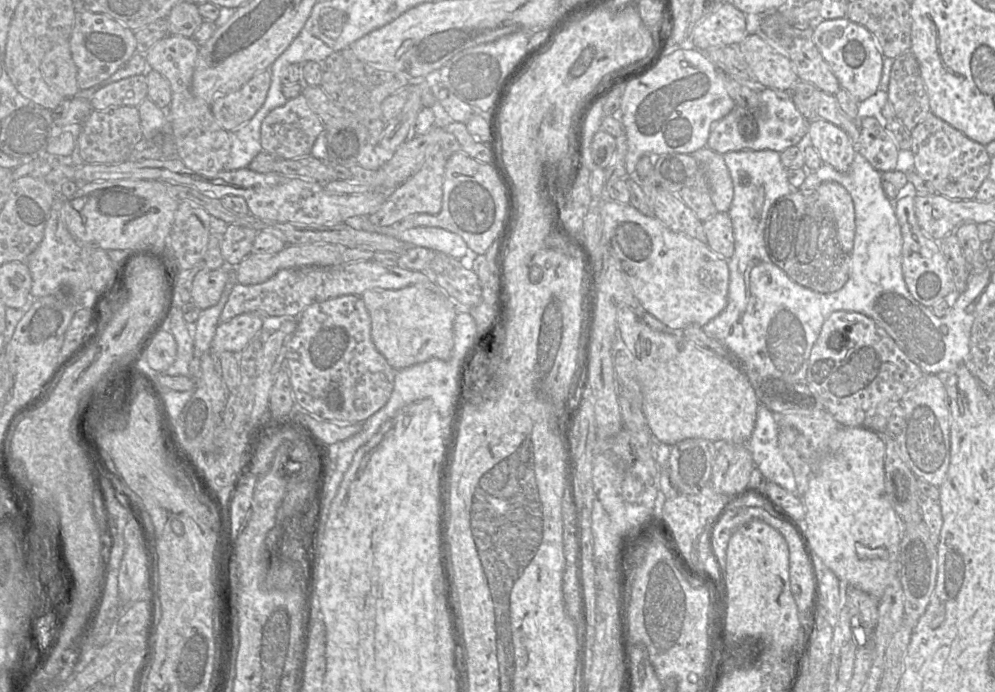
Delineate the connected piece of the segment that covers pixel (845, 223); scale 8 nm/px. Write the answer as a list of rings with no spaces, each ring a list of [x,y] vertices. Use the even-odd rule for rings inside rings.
[[[823,182],[816,188],[822,202],[832,211],[837,238],[844,252],[850,254],[855,238],[855,212],[848,191],[837,182]]]

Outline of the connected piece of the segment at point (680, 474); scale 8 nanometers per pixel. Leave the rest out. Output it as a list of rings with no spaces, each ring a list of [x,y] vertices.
[[[688,438],[670,446],[669,471],[680,494],[697,494],[711,484],[716,443]]]

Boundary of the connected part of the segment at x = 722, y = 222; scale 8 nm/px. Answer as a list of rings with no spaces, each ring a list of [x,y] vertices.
[[[717,212],[703,221],[706,244],[719,256],[729,259],[734,254],[734,232],[728,213]]]

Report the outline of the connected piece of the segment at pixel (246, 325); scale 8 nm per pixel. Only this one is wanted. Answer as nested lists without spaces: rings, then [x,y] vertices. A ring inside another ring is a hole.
[[[244,313],[219,323],[211,342],[210,352],[241,352],[263,329],[262,316]]]

